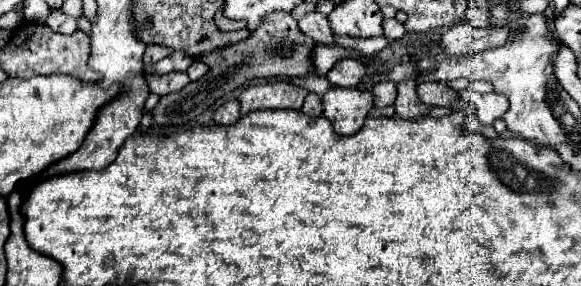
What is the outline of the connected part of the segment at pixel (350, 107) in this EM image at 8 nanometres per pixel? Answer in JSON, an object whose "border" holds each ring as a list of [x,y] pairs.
{"border":[[[332,87],[322,95],[322,107],[322,115],[332,123],[338,135],[354,135],[364,125],[372,101],[366,91]]]}

